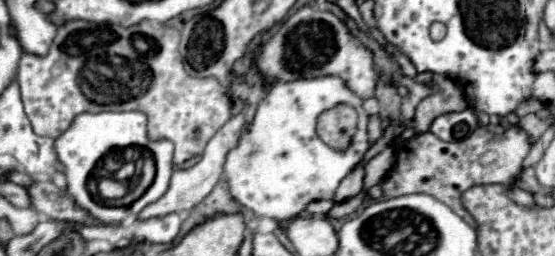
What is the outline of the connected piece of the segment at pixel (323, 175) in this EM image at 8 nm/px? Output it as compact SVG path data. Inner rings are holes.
M324 75L324 77L296 79L296 81L278 81L268 91L264 101L258 105L252 123L248 123L244 127L244 131L242 131L242 135L238 139L238 145L234 149L230 149L230 153L226 155L222 179L226 181L232 199L236 203L240 203L244 209L252 211L256 217L270 217L270 219L276 219L280 223L292 221L312 201L320 201L320 199L334 201L334 193L336 193L340 181L354 167L358 167L362 163L366 151L370 149L368 129L366 127L368 127L368 115L362 109L362 99L354 91L350 91L340 77ZM340 103L346 103L346 105L356 109L356 113L358 113L358 131L352 137L348 149L334 151L324 141L320 141L320 137L316 135L316 121L324 111L328 111L328 109L332 109L332 107L336 107Z

